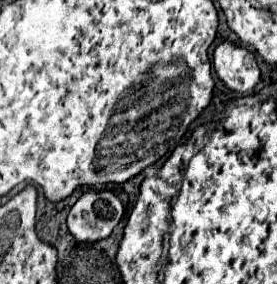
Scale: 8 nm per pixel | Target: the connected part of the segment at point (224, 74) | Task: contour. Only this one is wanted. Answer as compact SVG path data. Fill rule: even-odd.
M229 41L217 45L213 65L217 77L227 85L227 89L237 91L241 95L253 93L255 85L261 79L255 55L245 47L235 47Z

